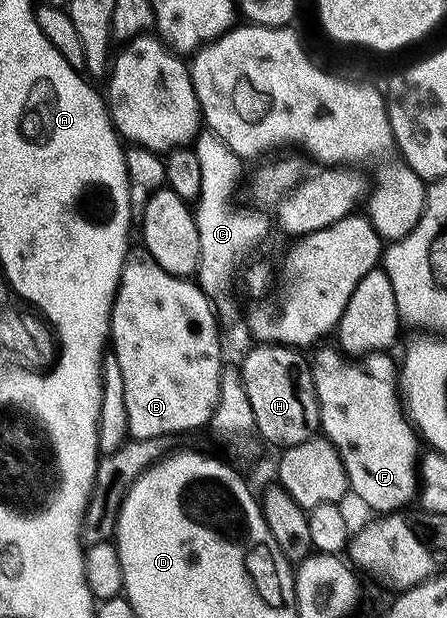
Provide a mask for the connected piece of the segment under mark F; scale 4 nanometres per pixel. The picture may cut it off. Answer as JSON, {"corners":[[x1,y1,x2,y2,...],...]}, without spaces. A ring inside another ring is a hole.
{"corners":[[319,347,318,353,312,356,310,360,310,373,314,379,314,389,316,390,316,398,318,399,318,423,320,425,320,432,323,437,330,440,334,444,335,450,340,454,342,465,346,471,346,477,350,483,349,490,355,491,368,502,374,514,389,514,405,509,406,503,410,499,417,497,420,492,420,451,418,452,418,444,420,445,420,437,413,424,410,423,410,418,406,414,404,401,400,395,400,372,396,367,396,360,390,357,385,351,368,352,361,358,351,358,347,353,334,348]]}

